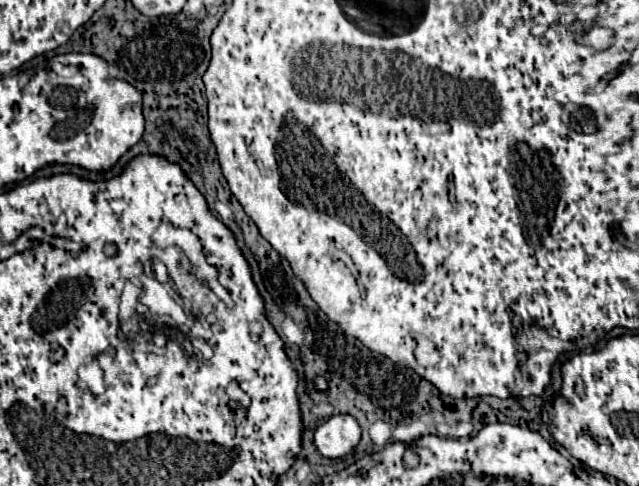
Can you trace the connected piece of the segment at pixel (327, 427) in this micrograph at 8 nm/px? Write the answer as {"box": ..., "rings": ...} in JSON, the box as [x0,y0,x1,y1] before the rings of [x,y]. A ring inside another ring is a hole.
{"box":[315,414,361,458],"rings":[[[351,414],[331,416],[315,432],[315,446],[325,458],[341,458],[349,454],[361,440],[361,426]]]}

